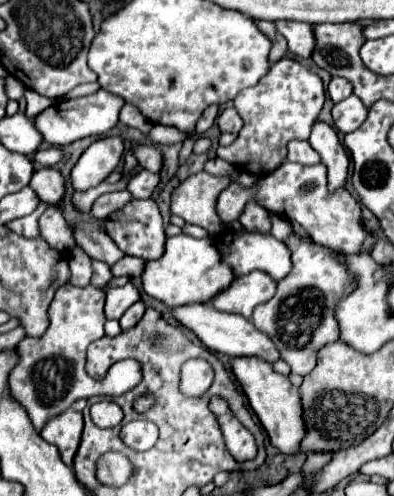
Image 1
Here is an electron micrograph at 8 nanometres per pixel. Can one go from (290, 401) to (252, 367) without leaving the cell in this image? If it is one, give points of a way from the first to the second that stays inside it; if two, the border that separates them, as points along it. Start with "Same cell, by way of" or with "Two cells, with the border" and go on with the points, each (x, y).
Same cell, by way of (271, 391)

